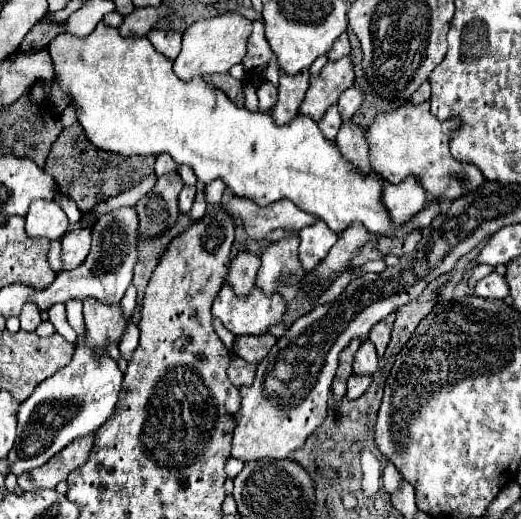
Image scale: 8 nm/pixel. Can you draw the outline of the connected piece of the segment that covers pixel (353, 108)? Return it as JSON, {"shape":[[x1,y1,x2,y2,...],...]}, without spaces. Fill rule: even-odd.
{"shape":[[355,86,347,88,347,90,341,94,339,102,337,102,341,118,343,118,343,120,349,120,349,118,357,112,357,108,361,106,361,102,363,102,363,92,361,92,359,88,355,88]]}

